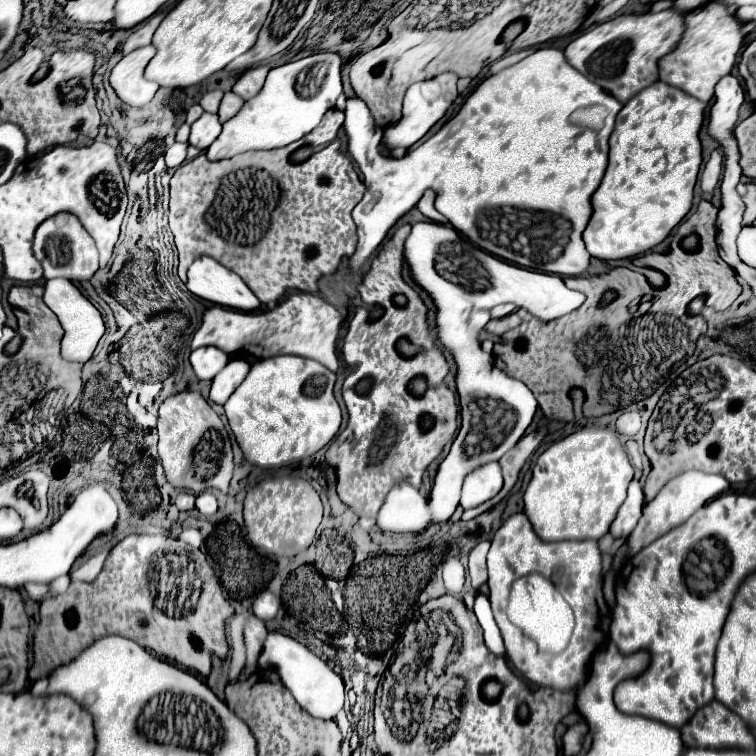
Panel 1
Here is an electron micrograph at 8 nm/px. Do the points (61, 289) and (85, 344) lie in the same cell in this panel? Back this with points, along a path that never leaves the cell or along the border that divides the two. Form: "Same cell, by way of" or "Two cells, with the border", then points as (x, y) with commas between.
Same cell, by way of (79, 314)

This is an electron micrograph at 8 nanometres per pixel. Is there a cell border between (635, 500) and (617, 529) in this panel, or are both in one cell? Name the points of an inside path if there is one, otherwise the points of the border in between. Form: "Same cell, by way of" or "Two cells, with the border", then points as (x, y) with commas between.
Same cell, by way of (623, 515)

